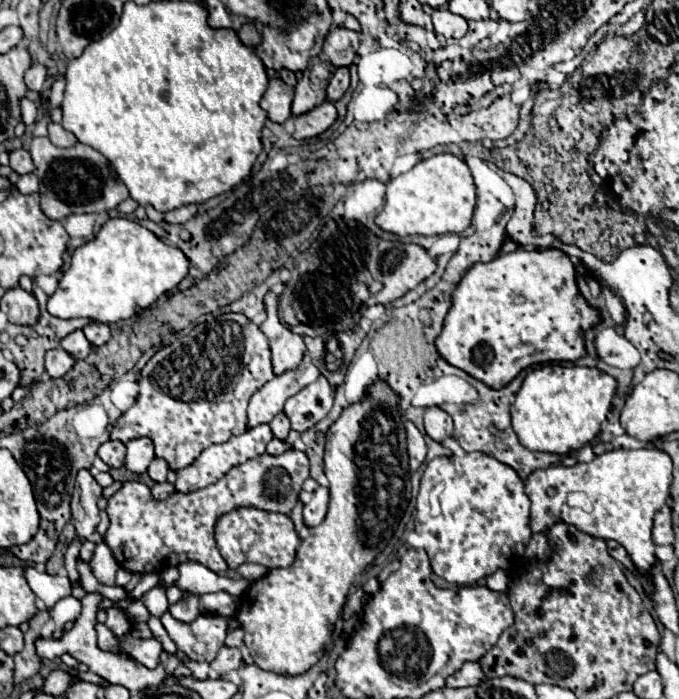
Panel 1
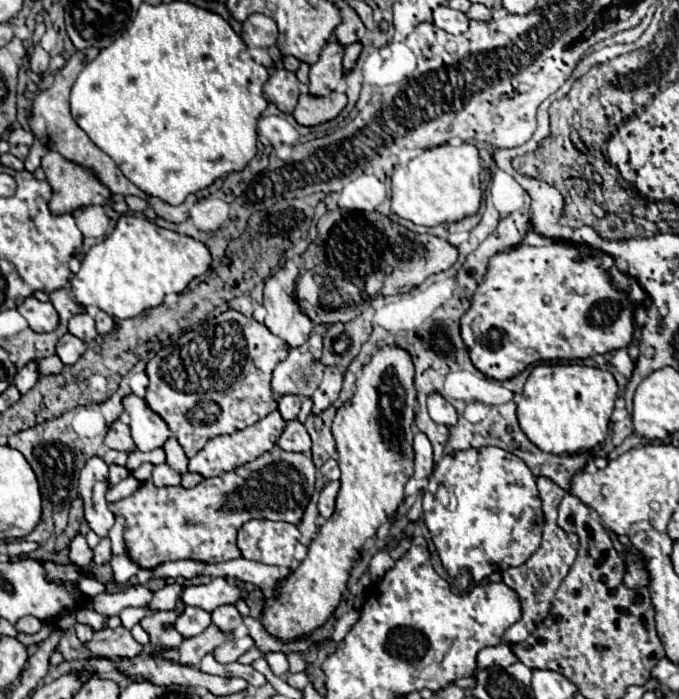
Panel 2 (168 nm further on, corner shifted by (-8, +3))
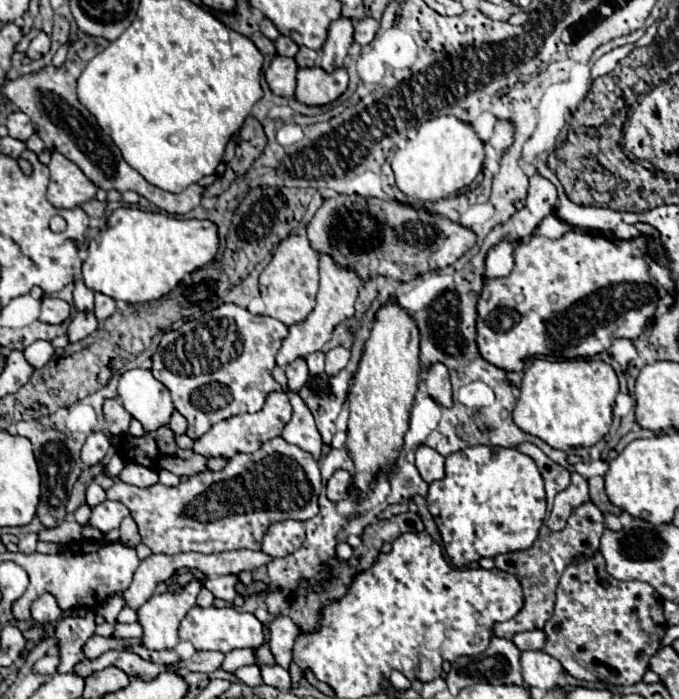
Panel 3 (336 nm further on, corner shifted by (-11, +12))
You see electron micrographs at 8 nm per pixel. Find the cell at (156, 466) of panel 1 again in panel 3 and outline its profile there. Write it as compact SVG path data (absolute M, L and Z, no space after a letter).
M175 410L173 416L171 416L171 422L169 422L169 428L175 432L175 436L185 434L185 430L187 430L187 420L185 420L185 418Z

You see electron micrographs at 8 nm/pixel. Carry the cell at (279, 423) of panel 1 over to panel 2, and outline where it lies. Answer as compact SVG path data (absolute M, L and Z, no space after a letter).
M282 395L278 403L278 411L286 421L292 421L300 413L300 397L298 395Z

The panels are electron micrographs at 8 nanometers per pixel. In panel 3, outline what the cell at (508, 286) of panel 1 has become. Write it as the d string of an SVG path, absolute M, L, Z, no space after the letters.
M565 232L561 238L545 238L545 236L531 236L527 242L517 242L515 250L513 250L513 258L515 258L515 268L509 276L505 278L485 278L479 302L477 302L477 348L479 354L489 362L495 364L501 370L523 370L523 362L531 356L551 356L557 360L565 360L565 358L587 358L587 356L595 356L599 352L605 352L615 338L631 338L635 340L649 318L653 318L655 308L657 308L657 300L659 300L659 292L657 292L657 284L655 280L649 278L647 272L647 264L641 258L647 250L647 240L643 236L637 236L635 240L607 240L605 236L595 236L589 232Z

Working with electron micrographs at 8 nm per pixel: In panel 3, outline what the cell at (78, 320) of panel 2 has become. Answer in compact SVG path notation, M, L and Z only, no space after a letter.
M75 282L75 292L73 292L73 298L75 298L75 308L79 312L93 312L93 290L89 290L83 282Z

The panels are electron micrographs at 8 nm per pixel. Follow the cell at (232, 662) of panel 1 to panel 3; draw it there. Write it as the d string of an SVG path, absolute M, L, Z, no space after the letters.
M193 606L181 620L179 638L189 640L195 650L219 650L231 652L235 648L257 648L263 644L263 626L253 614L239 614L233 608L201 608Z

